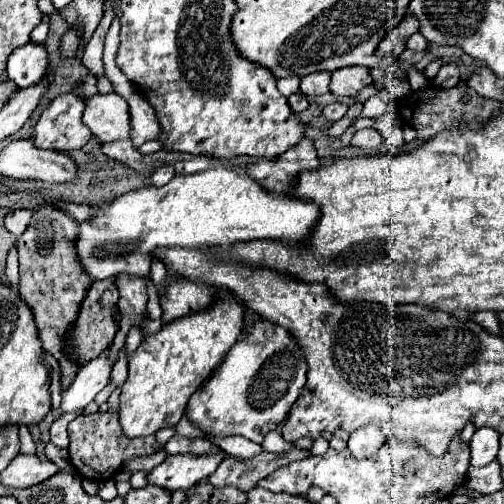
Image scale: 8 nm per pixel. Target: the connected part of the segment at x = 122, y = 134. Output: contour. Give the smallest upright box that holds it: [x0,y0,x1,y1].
[82,94,130,144]

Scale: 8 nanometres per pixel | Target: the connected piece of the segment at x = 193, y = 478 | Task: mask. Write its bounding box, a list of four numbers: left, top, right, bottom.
[146,454,222,492]

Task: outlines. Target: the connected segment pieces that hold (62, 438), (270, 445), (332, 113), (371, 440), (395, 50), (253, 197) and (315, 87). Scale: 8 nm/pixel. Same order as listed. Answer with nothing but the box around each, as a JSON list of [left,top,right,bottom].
[[50,410,83,448],[262,428,294,452],[322,102,348,122],[350,424,384,460],[378,14,418,58],[74,166,318,280],[300,72,330,96]]

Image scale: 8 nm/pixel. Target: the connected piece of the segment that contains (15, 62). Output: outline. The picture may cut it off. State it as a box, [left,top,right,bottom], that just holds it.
[8,42,48,88]

